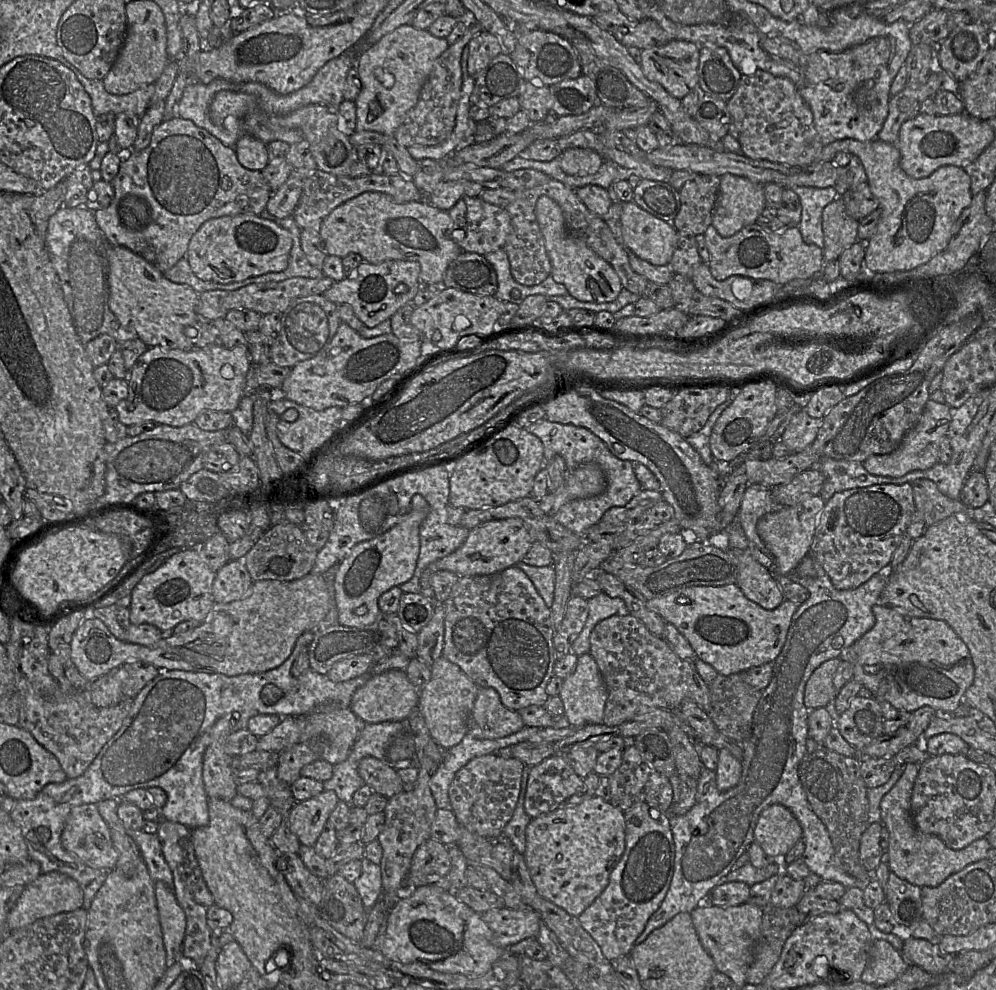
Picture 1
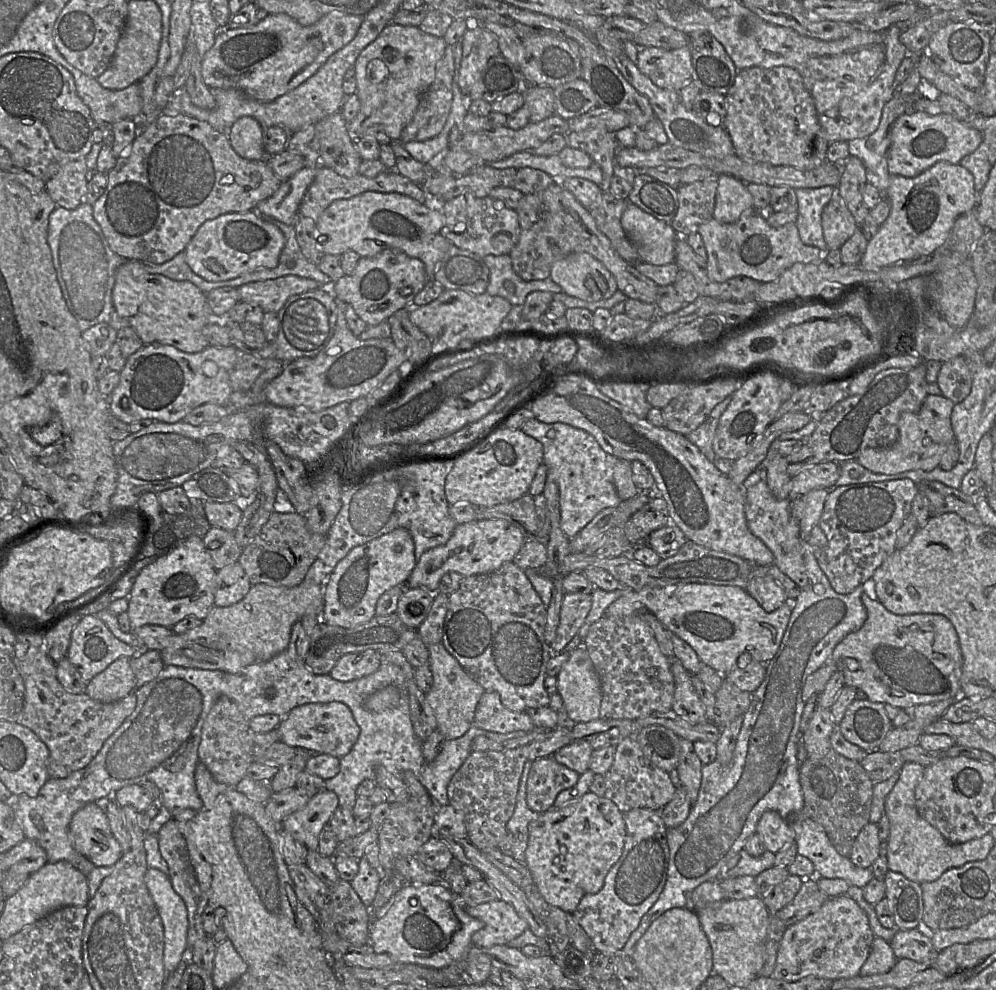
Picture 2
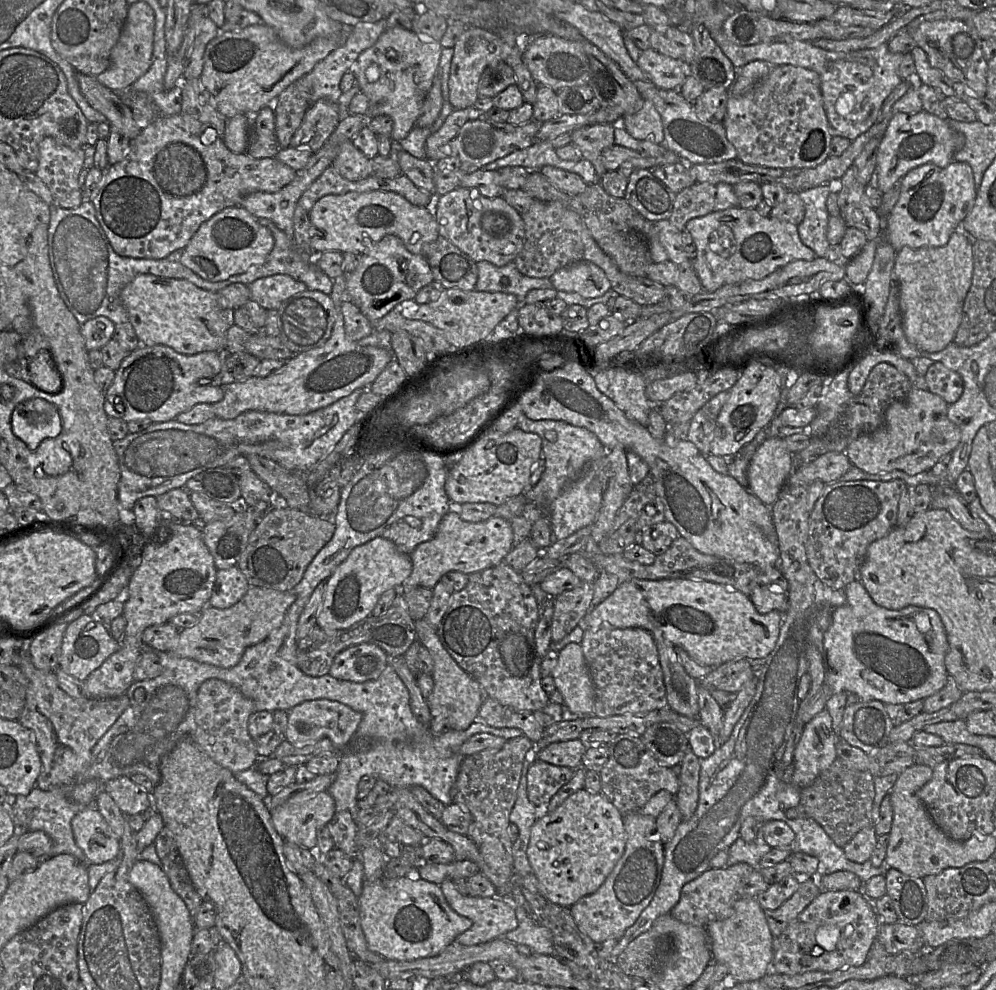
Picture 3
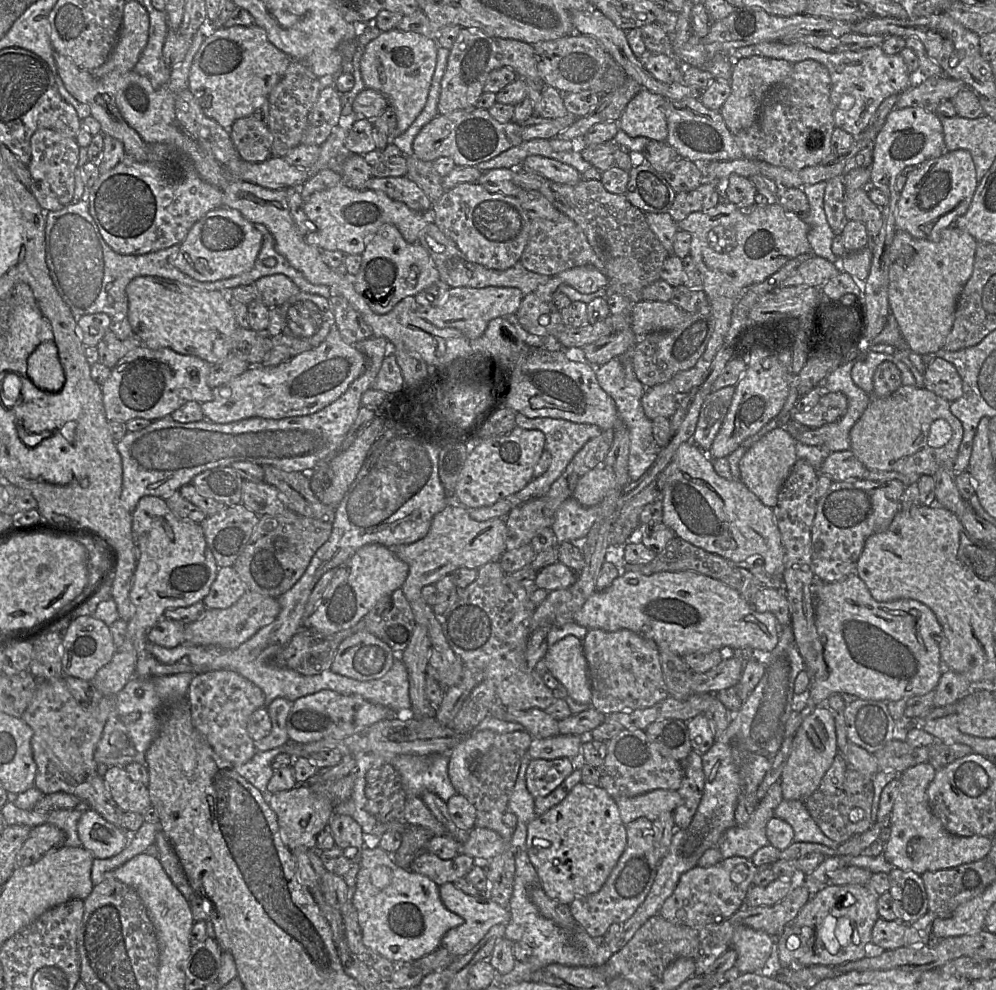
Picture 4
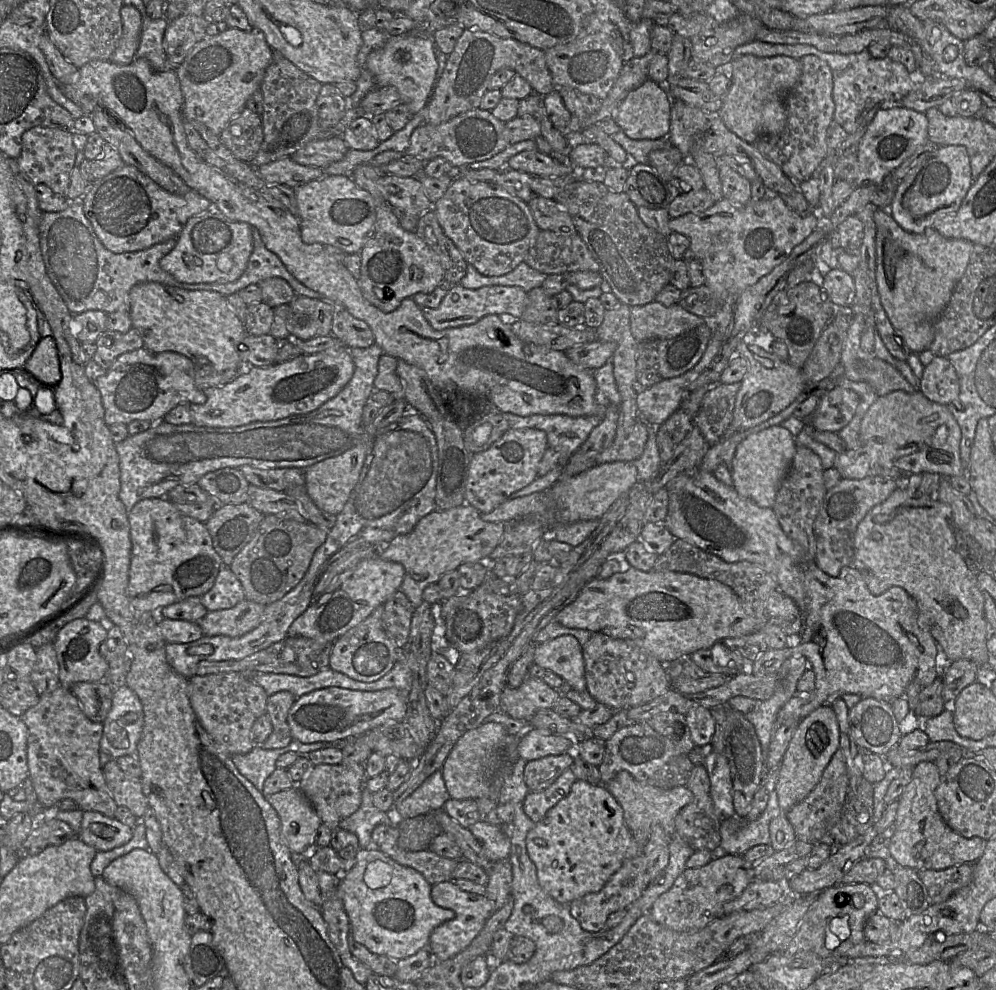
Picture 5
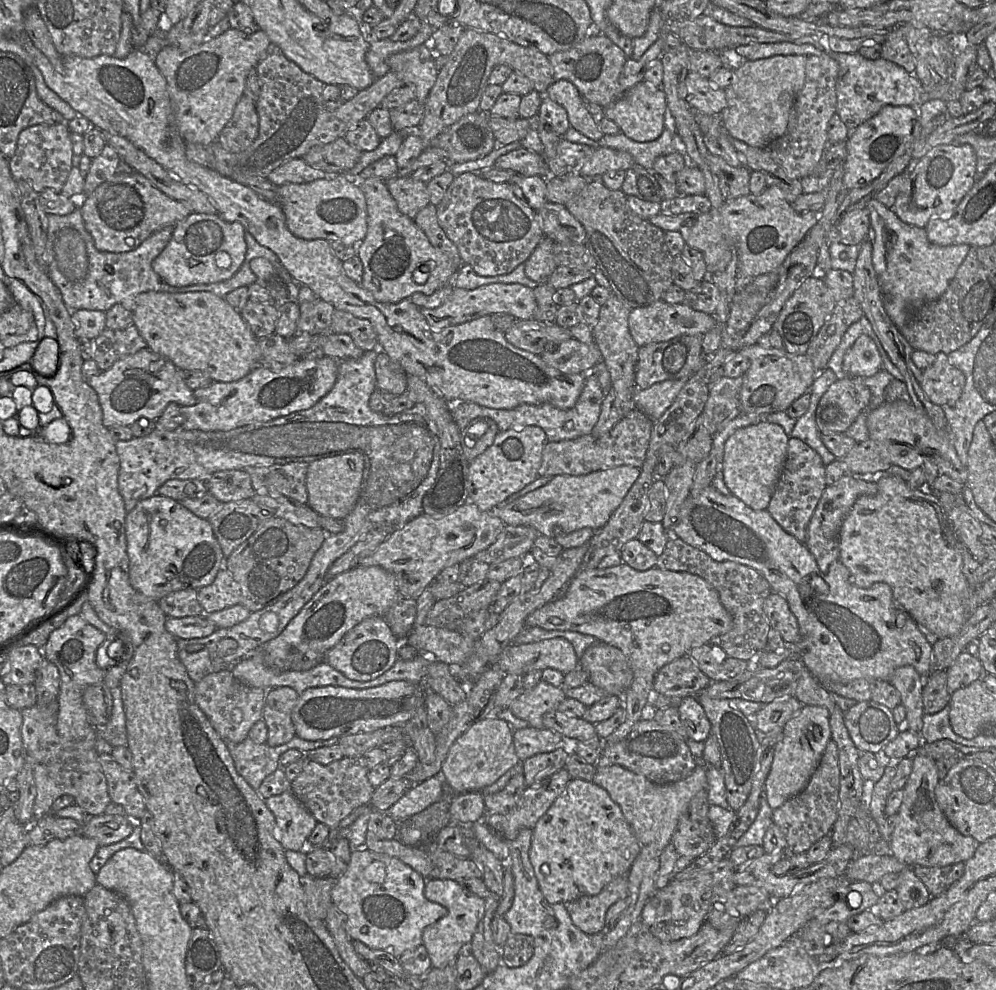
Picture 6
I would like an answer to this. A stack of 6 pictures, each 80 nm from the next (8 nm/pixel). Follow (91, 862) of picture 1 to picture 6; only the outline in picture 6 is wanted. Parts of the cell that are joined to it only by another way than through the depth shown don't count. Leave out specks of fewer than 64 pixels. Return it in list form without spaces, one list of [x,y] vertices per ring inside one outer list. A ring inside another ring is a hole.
[[[87,814],[83,835],[96,840],[100,846],[105,846],[122,841],[132,831],[132,820],[128,816]]]

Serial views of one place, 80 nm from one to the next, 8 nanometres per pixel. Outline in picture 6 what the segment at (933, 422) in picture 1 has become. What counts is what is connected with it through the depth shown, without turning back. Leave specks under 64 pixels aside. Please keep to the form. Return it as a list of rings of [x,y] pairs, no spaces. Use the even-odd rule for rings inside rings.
[[[896,400],[884,401],[872,410],[867,418],[869,439],[879,447],[881,458],[891,464],[912,471],[930,461],[937,466],[939,475],[947,475],[951,479],[966,484],[968,471],[960,462],[948,432],[938,432],[931,419],[912,402]]]

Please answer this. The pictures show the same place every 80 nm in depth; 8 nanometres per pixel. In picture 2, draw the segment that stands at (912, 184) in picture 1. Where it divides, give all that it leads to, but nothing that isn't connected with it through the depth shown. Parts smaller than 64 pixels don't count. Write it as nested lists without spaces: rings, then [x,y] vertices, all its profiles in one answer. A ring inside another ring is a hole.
[[[884,157],[875,170],[868,171],[868,181],[876,186],[891,202],[891,211],[885,222],[872,234],[861,259],[860,265],[866,271],[879,271],[904,261],[913,261],[933,253],[947,239],[956,219],[969,211],[975,210],[978,194],[974,188],[974,177],[970,171],[958,164],[939,161],[916,177],[891,175],[888,171],[887,158]]]

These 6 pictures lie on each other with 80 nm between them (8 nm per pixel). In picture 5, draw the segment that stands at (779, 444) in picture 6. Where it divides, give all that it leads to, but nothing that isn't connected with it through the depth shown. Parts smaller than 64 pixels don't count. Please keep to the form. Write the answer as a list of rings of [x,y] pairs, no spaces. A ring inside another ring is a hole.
[[[781,425],[749,434],[736,448],[732,460],[733,487],[742,497],[760,507],[772,508],[778,489],[786,476],[796,451],[795,437]]]

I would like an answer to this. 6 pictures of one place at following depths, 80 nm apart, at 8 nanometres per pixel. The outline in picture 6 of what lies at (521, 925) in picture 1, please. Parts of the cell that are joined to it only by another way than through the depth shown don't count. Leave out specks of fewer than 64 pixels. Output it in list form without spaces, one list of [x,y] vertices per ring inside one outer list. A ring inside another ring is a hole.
[[[426,879],[424,896],[447,909],[447,914],[427,926],[422,933],[433,968],[443,968],[466,949],[485,912],[485,899],[475,895],[452,879]]]

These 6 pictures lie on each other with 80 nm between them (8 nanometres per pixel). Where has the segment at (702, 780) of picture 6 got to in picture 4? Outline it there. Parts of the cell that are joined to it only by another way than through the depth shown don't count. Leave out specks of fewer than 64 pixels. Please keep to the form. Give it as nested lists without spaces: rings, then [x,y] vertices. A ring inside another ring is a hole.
[[[663,789],[634,797],[619,797],[614,800],[625,825],[640,817],[645,817],[653,822],[664,812],[674,812],[682,803],[682,797],[677,790]]]

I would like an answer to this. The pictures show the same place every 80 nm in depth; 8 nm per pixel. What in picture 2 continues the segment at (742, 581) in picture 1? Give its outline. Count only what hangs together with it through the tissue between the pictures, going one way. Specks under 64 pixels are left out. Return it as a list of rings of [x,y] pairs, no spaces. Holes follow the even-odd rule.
[[[753,576],[745,590],[766,612],[773,612],[787,603],[785,591],[770,576]]]

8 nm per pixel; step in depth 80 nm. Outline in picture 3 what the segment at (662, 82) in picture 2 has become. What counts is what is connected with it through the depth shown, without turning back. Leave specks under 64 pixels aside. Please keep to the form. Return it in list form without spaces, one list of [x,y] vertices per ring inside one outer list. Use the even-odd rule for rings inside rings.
[[[653,48],[644,50],[637,64],[660,89],[679,90],[689,75],[689,64],[665,56]]]

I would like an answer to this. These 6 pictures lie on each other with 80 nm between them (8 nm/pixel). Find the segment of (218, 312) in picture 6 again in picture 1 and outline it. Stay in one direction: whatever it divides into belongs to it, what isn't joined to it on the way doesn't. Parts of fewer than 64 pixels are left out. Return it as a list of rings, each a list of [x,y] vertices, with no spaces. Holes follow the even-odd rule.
[[[109,244],[106,250],[108,259],[109,307],[119,322],[134,331],[147,347],[159,346],[163,349],[192,350],[192,338],[185,335],[185,328],[196,324],[201,318],[196,313],[199,294],[188,284],[178,284],[168,280],[148,261],[131,250]]]

